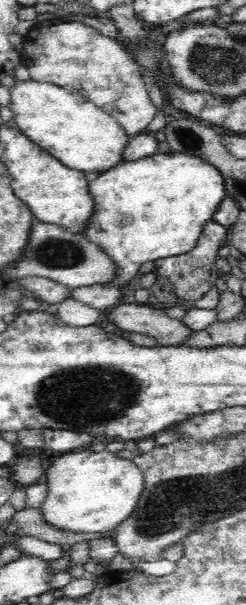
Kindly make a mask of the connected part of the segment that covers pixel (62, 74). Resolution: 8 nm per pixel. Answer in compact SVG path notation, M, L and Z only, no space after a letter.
M53 16L37 19L32 29L23 36L19 54L20 63L29 70L31 80L49 82L72 94L84 97L109 114L109 117L113 117L129 137L146 132L147 126L154 119L157 106L149 97L142 66L127 52L125 43L119 42L116 37L111 38L101 33L83 21L58 20Z

